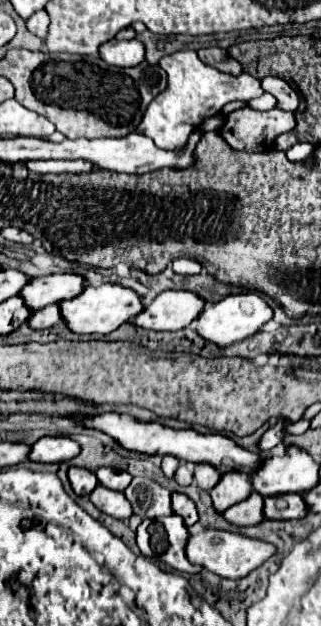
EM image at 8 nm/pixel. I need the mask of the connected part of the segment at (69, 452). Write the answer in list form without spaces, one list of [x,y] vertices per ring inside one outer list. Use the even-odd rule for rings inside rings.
[[[43,436],[33,444],[29,460],[59,464],[75,458],[79,452],[81,452],[81,446],[67,436]]]

